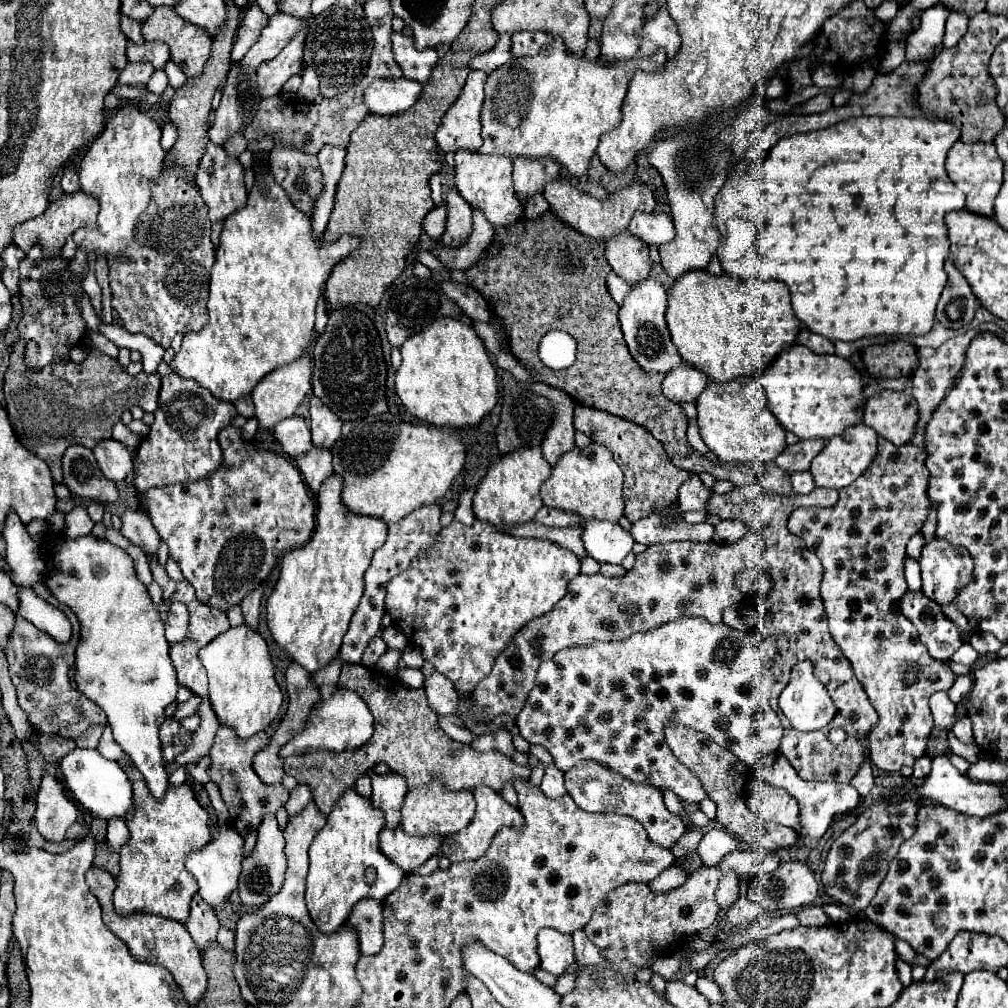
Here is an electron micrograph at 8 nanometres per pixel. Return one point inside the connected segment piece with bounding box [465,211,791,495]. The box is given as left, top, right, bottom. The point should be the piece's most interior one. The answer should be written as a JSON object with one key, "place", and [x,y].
{"place":[547,276]}

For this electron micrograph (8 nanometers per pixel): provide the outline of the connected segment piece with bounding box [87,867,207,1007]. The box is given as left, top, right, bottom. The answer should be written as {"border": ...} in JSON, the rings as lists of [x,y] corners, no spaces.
{"border":[[[91,867],[87,871],[87,885],[91,889],[91,893],[99,899],[101,907],[103,907],[103,921],[105,925],[121,939],[125,941],[125,945],[129,947],[131,955],[137,961],[143,963],[153,963],[153,965],[163,965],[171,971],[171,975],[175,977],[175,983],[181,987],[183,991],[183,999],[189,1003],[189,1007],[195,1007],[201,997],[207,991],[207,975],[205,969],[201,965],[201,955],[197,945],[193,943],[193,939],[189,937],[189,931],[185,929],[185,925],[171,921],[171,919],[163,919],[163,917],[153,917],[153,915],[145,915],[145,913],[133,913],[133,915],[119,915],[113,907],[113,891],[115,891],[115,879],[99,867]]]}

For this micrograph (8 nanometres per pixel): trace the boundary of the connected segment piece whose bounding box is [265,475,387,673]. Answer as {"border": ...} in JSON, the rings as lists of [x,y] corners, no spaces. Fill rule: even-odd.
{"border":[[[331,475],[325,485],[321,485],[317,495],[317,517],[313,537],[303,545],[283,555],[281,575],[267,599],[267,627],[277,647],[281,647],[289,659],[297,661],[305,671],[315,673],[323,669],[333,657],[337,657],[341,639],[347,633],[349,621],[363,595],[363,573],[371,565],[375,549],[385,543],[387,525],[377,521],[377,517],[355,517],[341,505],[341,477]]]}

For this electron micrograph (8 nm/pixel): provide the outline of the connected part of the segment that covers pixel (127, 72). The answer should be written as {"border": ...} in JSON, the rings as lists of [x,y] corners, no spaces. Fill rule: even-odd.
{"border":[[[127,63],[127,67],[119,73],[119,79],[117,79],[117,85],[131,85],[131,87],[137,87],[137,85],[145,85],[149,81],[149,77],[153,75],[153,65],[145,65],[145,63]]]}

